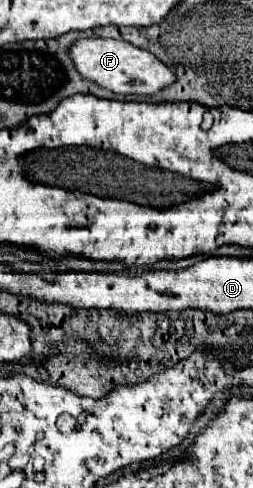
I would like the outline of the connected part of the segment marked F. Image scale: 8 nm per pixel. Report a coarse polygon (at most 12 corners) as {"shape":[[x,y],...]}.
{"shape":[[79,39],[71,59],[113,93],[155,95],[177,81],[129,41]]}

